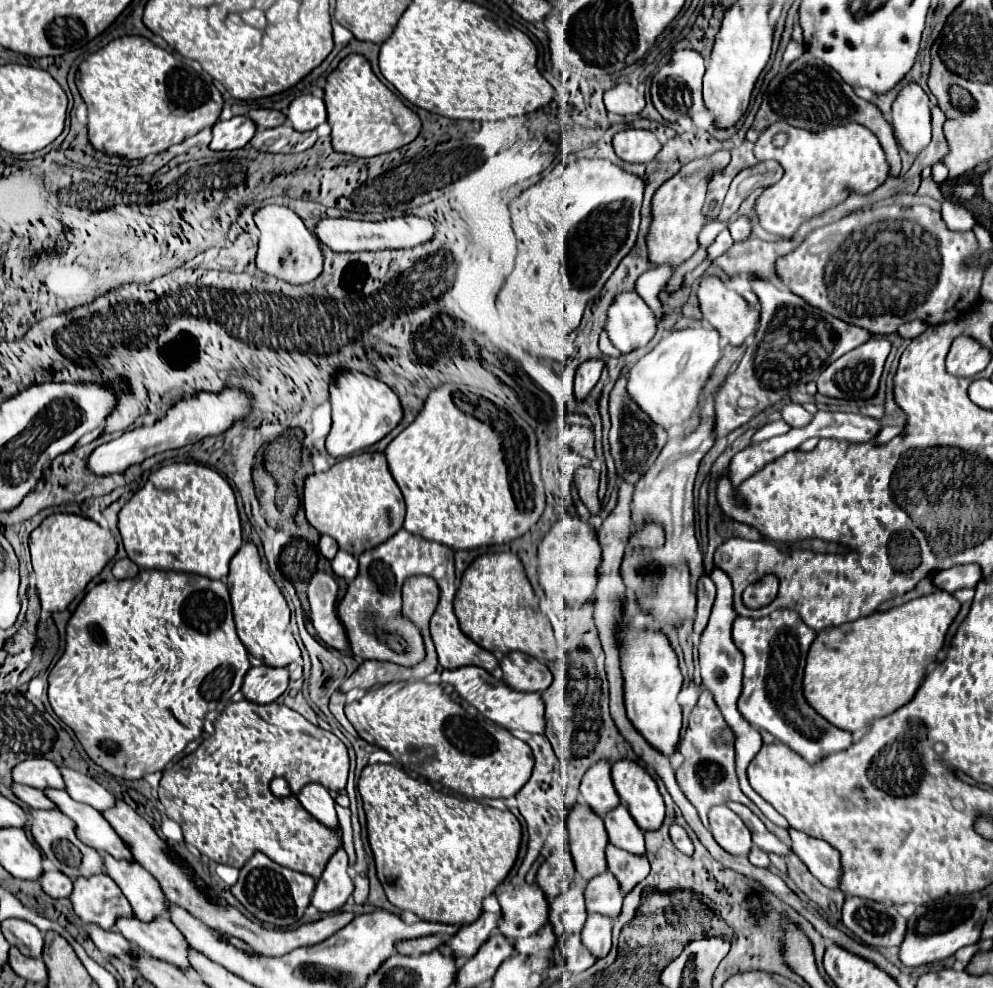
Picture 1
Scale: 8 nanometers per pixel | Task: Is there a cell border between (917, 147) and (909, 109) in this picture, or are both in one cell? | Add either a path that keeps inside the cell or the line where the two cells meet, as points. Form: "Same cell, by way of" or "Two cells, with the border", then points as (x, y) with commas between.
Same cell, by way of (914, 128)

